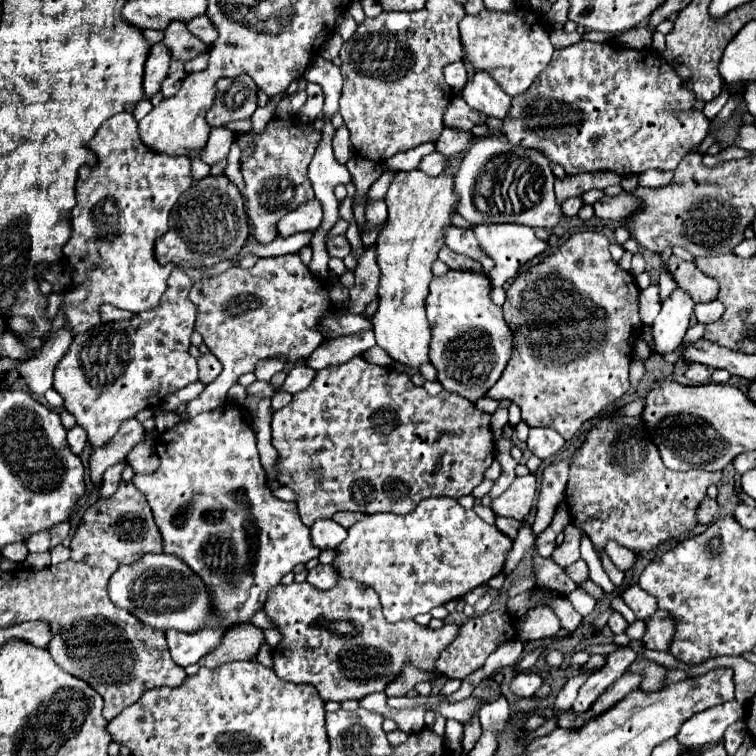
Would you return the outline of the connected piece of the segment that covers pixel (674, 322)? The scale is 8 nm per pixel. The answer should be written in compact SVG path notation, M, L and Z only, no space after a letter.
M673 290L673 294L661 304L661 312L649 326L653 352L657 356L667 356L681 344L689 320L693 316L693 302L683 290Z

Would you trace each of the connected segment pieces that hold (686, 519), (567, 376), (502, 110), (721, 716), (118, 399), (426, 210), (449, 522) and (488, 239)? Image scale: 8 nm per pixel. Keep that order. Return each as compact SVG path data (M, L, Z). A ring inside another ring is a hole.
M613 412L597 422L597 426L587 434L583 444L575 450L575 458L569 466L569 480L565 488L565 502L569 512L591 538L597 550L603 552L607 540L617 540L621 546L633 552L649 552L663 544L667 538L677 538L691 532L697 526L697 510L707 498L707 488L721 480L721 472L705 470L687 470L675 472L669 470L659 450L655 448L641 416L621 416Z
M577 232L563 242L555 254L523 270L507 290L503 312L515 334L515 348L499 384L495 384L487 396L495 400L507 398L519 404L521 418L529 426L553 428L565 440L571 440L587 420L597 418L631 388L629 364L633 360L633 344L643 330L639 318L639 288L633 276L611 260L609 240L601 232Z
M475 72L473 80L463 90L463 100L477 112L493 118L505 118L511 108L511 96L507 96L487 72Z
M729 700L727 704L707 708L707 712L701 712L699 716L687 720L675 738L679 740L679 746L687 750L705 744L719 744L723 742L725 730L743 718L743 712L745 706L737 700Z
M173 272L167 284L169 288L161 296L159 306L135 314L131 320L101 322L95 328L77 334L73 338L71 350L67 350L63 360L59 360L59 364L55 366L53 388L63 396L65 410L71 412L77 424L87 432L91 448L103 448L115 436L121 422L133 418L139 410L161 404L169 394L197 380L197 360L189 354L189 336L193 332L197 316L195 304L187 298L193 284L191 280L187 280L187 276L183 276L183 272Z
M421 170L395 172L385 194L389 222L377 238L377 264L381 268L379 308L373 314L373 332L377 346L383 348L395 362L419 370L429 362L431 328L425 318L425 298L433 278L431 264L443 246L441 234L455 210L453 176L425 176Z
M429 498L421 500L409 514L371 514L349 528L347 540L339 544L337 560L333 562L341 578L353 578L371 586L383 604L385 618L389 622L409 620L417 614L425 614L435 606L443 606L449 600L465 596L471 588L477 588L503 572L507 554L513 548L513 540L499 532L497 526L483 522L473 510L465 510L455 498Z
M479 224L473 228L473 232L479 240L481 250L495 262L495 268L491 270L493 286L503 286L509 278L513 278L517 274L519 266L523 266L525 262L543 254L549 248L549 242L539 240L531 228L519 226L519 224Z

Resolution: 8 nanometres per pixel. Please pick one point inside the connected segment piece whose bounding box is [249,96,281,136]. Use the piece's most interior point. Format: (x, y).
(259, 120)

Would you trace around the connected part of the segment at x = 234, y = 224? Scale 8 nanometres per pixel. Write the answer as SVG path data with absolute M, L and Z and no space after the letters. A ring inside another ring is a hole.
M207 176L203 180L195 180L193 186L181 194L177 204L171 210L169 216L169 232L161 236L155 242L155 258L159 264L177 264L183 268L203 268L213 266L217 262L223 262L227 258L233 258L243 248L245 240L249 236L249 224L247 224L247 212L243 206L243 198L233 182L229 182L227 176Z

